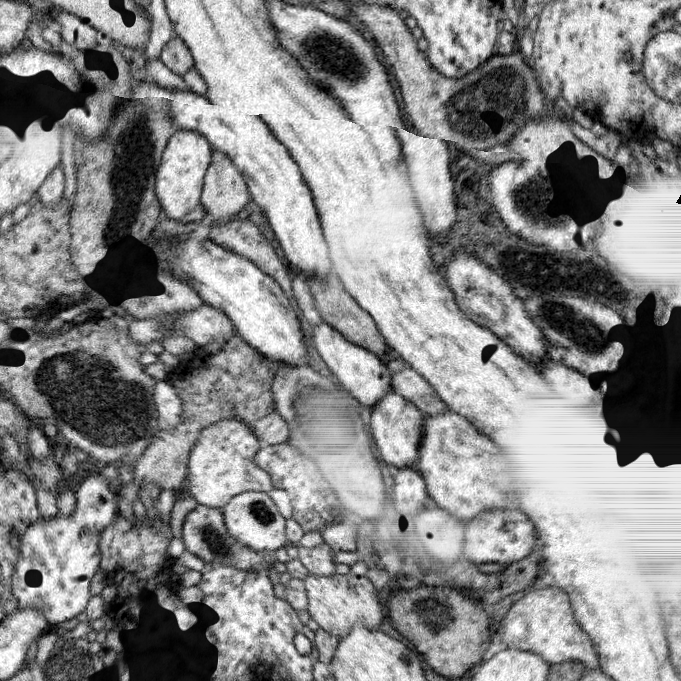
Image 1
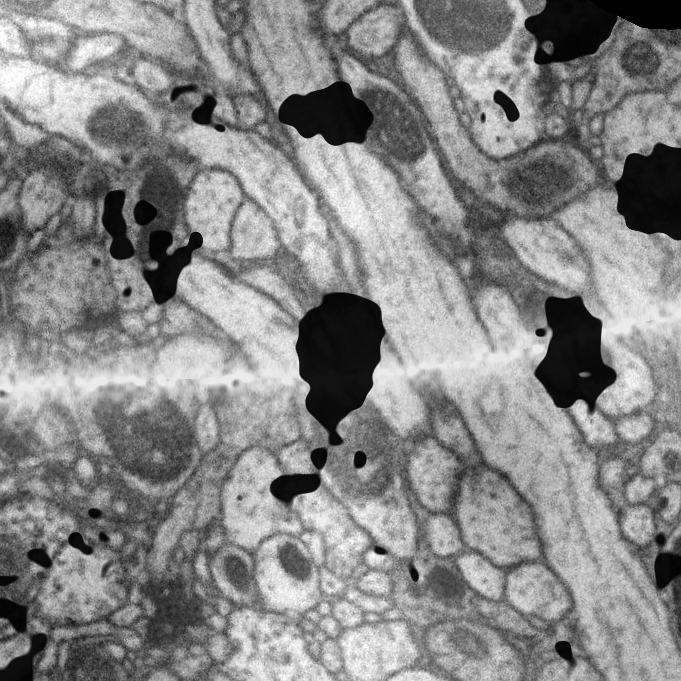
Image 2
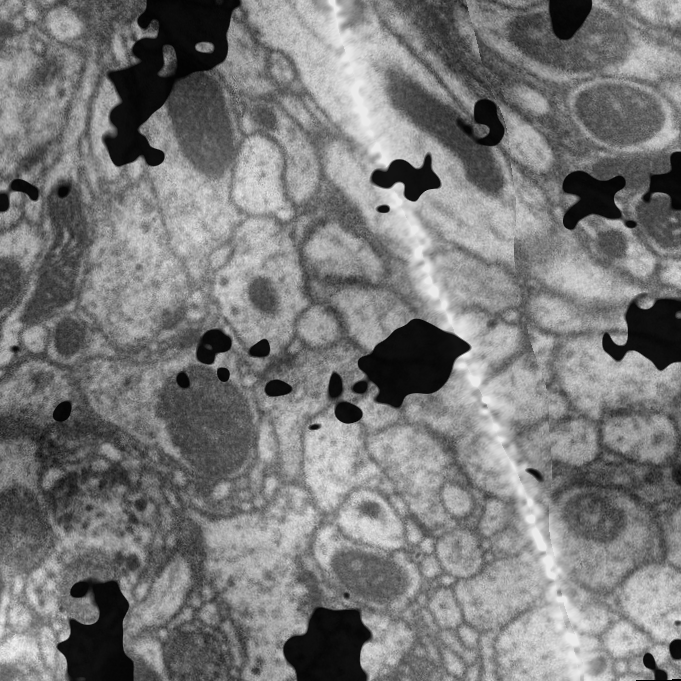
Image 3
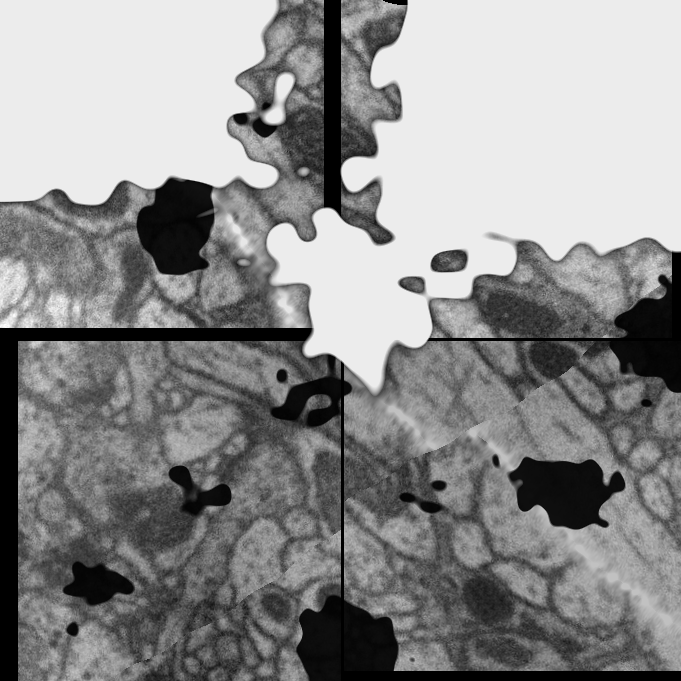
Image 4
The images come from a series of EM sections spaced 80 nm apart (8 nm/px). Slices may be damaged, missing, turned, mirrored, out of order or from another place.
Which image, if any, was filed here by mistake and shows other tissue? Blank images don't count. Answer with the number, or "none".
none

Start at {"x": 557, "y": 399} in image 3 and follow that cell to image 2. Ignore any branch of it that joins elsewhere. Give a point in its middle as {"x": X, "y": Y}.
{"x": 442, "y": 537}

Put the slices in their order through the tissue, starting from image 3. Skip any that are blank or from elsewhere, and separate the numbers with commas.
3, 1, 2, 4

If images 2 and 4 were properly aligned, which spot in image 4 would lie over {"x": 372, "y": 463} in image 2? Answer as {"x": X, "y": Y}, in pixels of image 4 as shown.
{"x": 398, "y": 481}

